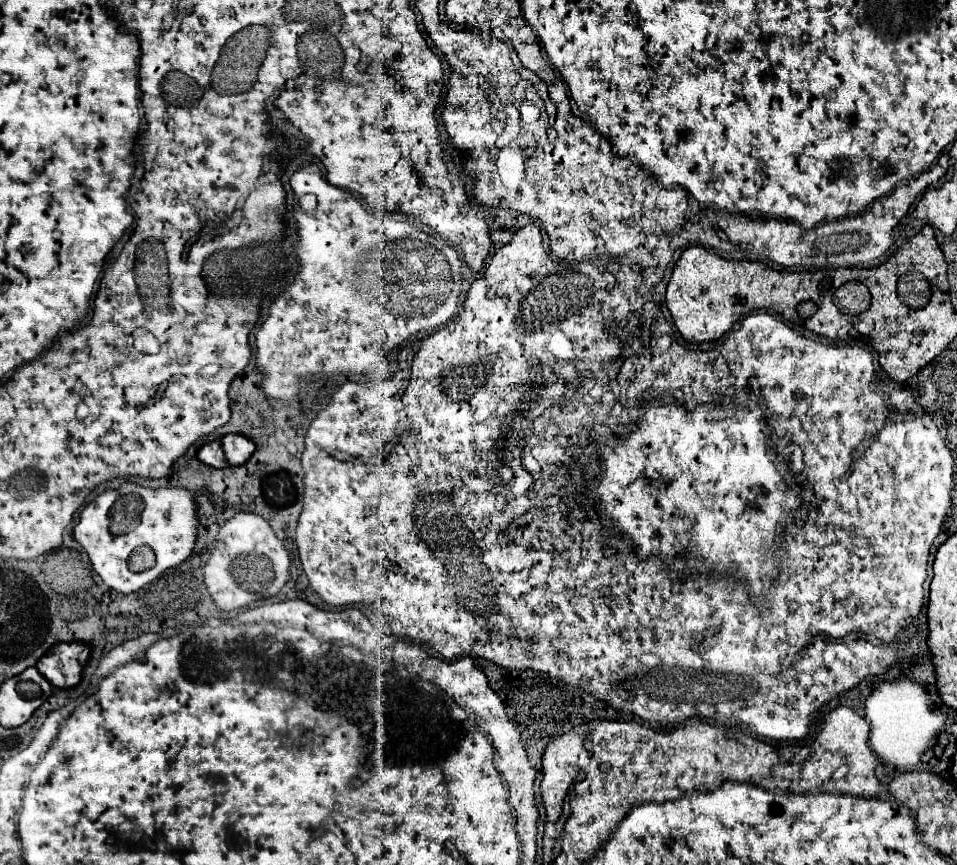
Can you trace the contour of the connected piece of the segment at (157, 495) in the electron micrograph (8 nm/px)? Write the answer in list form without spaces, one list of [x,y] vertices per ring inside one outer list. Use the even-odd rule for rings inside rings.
[[[126,482],[116,490],[102,492],[82,510],[74,538],[84,546],[94,570],[110,588],[132,594],[192,554],[196,528],[198,506],[188,488],[144,488]]]

